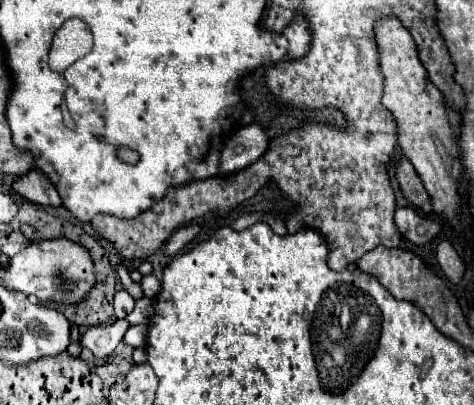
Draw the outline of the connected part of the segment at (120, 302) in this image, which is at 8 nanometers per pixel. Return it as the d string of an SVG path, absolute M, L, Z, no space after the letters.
M117 291L113 298L114 314L117 319L123 319L127 313L131 313L135 307L135 299L127 291Z

